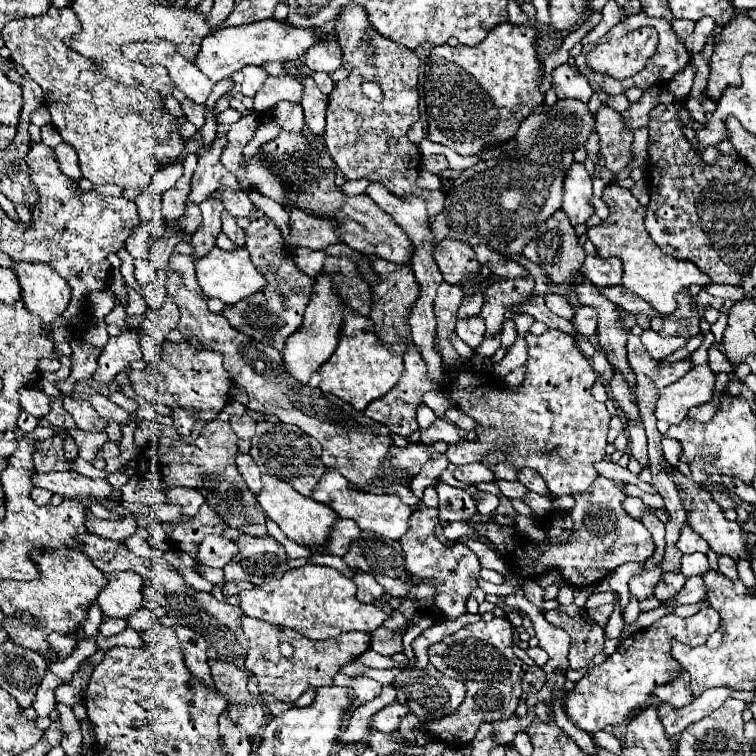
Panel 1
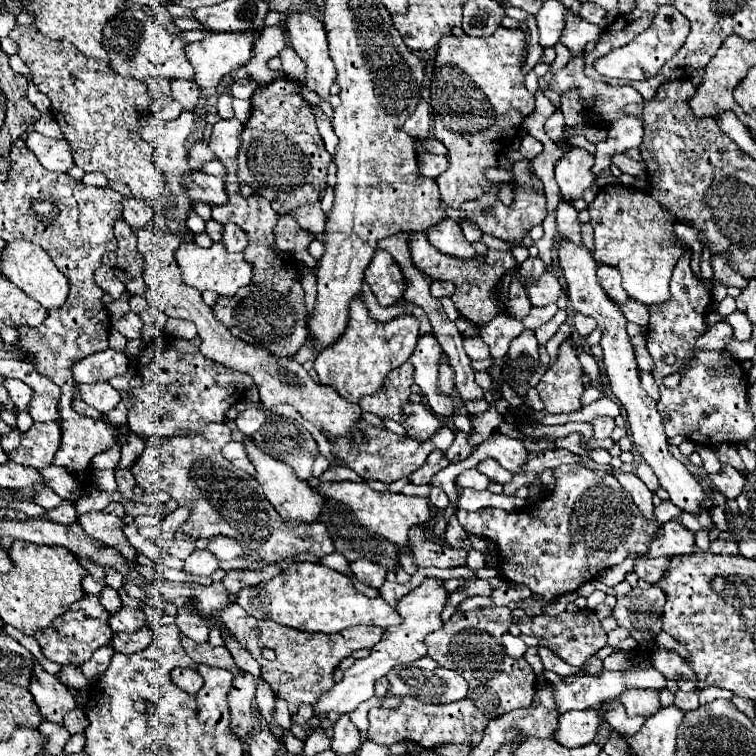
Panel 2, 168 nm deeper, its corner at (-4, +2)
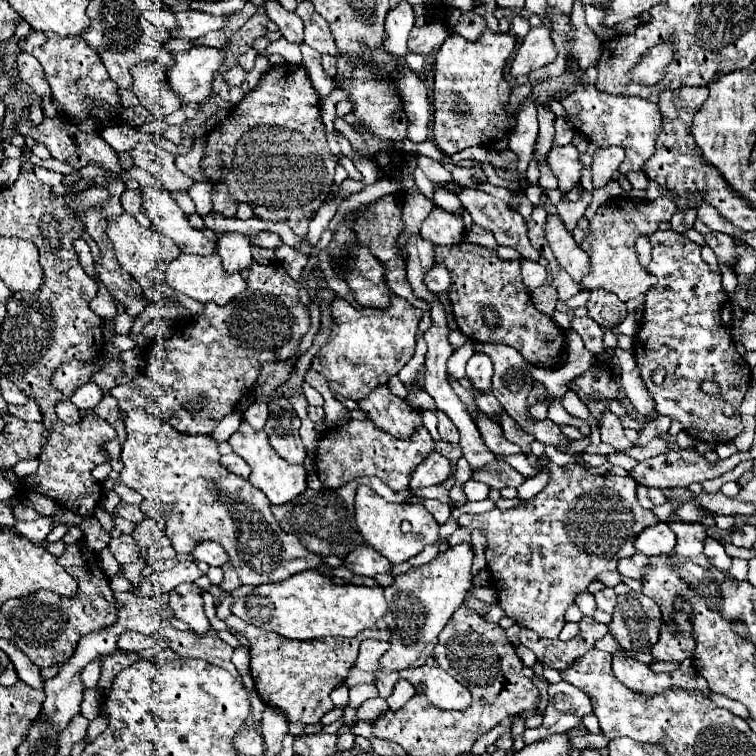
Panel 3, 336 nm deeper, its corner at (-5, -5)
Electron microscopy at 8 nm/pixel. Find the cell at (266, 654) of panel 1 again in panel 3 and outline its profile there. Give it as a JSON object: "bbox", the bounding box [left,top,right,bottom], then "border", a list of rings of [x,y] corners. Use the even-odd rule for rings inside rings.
{"bbox":[226,616,390,736],"border":[[[228,616],[226,624],[242,634],[250,646],[250,674],[256,684],[260,698],[278,710],[282,710],[290,722],[290,734],[300,736],[306,724],[316,724],[320,718],[334,708],[330,692],[340,686],[348,670],[358,658],[358,646],[366,638],[390,640],[388,630],[364,630],[354,638],[318,638],[318,640],[290,640],[274,632],[260,630],[236,616]]]}

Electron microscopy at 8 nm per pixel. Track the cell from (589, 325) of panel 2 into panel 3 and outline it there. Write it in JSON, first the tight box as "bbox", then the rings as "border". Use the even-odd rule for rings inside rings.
{"bbox":[572,318,604,354],"border":[[[572,318],[572,328],[582,336],[586,350],[590,350],[592,354],[600,354],[604,352],[602,348],[602,328],[600,324],[596,324],[590,318]]]}

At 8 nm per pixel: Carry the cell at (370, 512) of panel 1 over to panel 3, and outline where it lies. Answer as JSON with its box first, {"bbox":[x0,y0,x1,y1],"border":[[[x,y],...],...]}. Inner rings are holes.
{"bbox":[354,484,438,564],"border":[[[362,484],[362,486],[358,486],[354,508],[356,508],[356,524],[358,524],[360,532],[364,534],[364,540],[374,550],[378,550],[384,558],[388,558],[392,564],[406,562],[412,556],[420,554],[424,550],[424,546],[438,542],[438,522],[424,508],[424,504],[394,504],[394,502],[386,502],[372,488]],[[404,520],[408,520],[412,524],[410,532],[402,532],[400,524]]]}

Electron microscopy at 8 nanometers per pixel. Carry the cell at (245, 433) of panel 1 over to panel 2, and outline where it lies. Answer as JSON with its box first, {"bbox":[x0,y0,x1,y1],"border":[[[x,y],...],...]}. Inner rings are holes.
{"bbox":[235,407,265,435],"border":[[[255,407],[241,411],[239,417],[235,419],[239,431],[243,431],[245,435],[253,435],[263,425],[263,421],[265,421],[265,413],[261,409],[255,409]]]}

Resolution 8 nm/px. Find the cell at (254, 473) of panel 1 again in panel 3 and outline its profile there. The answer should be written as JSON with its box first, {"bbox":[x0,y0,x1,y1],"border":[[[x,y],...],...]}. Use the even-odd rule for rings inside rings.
{"bbox":[220,452,250,478],"border":[[[234,452],[222,456],[220,462],[222,462],[222,466],[226,466],[226,468],[228,468],[230,472],[234,472],[236,476],[242,476],[242,478],[248,478],[248,476],[250,476],[250,466],[248,466],[238,454],[234,454]]]}

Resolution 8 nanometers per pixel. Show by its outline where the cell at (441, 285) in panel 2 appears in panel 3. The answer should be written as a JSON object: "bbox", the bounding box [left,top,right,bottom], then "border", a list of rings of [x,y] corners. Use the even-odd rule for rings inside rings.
{"bbox":[424,264,450,294],"border":[[[438,264],[426,274],[424,280],[426,280],[426,286],[430,288],[430,292],[434,292],[434,294],[446,294],[450,288],[450,272]]]}

